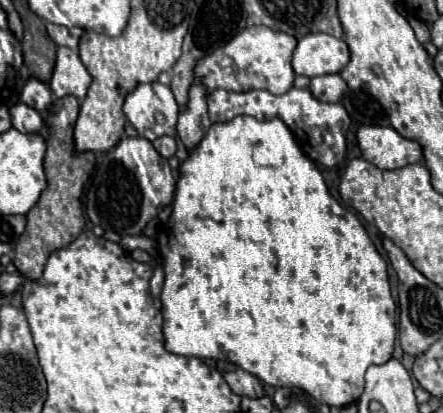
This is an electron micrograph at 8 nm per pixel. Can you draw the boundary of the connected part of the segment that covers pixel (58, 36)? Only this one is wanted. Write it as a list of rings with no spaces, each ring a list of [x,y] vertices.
[[[47,23],[47,33],[49,33],[49,37],[51,37],[57,45],[65,45],[65,41],[67,41],[67,37],[69,37],[69,29],[67,29],[67,27],[53,25],[53,23]]]

